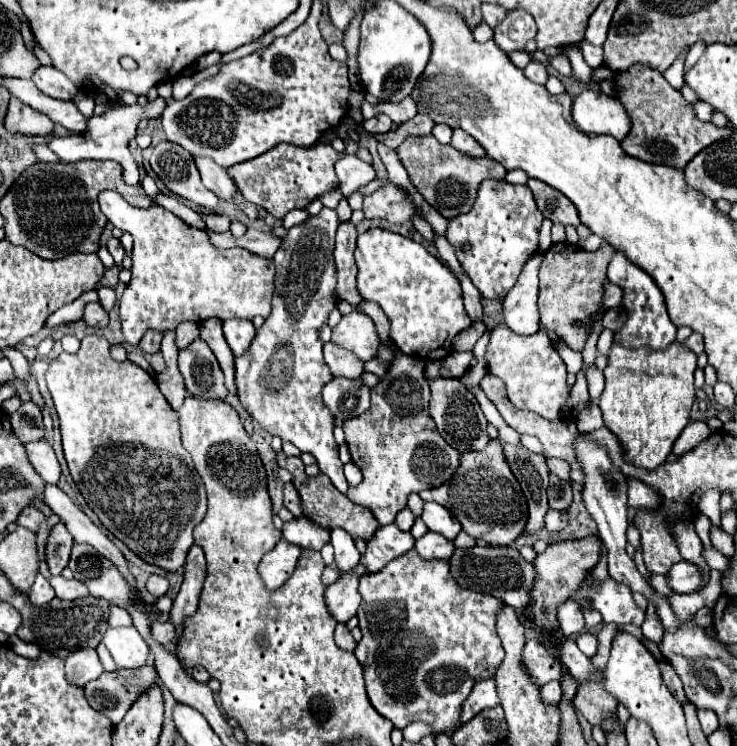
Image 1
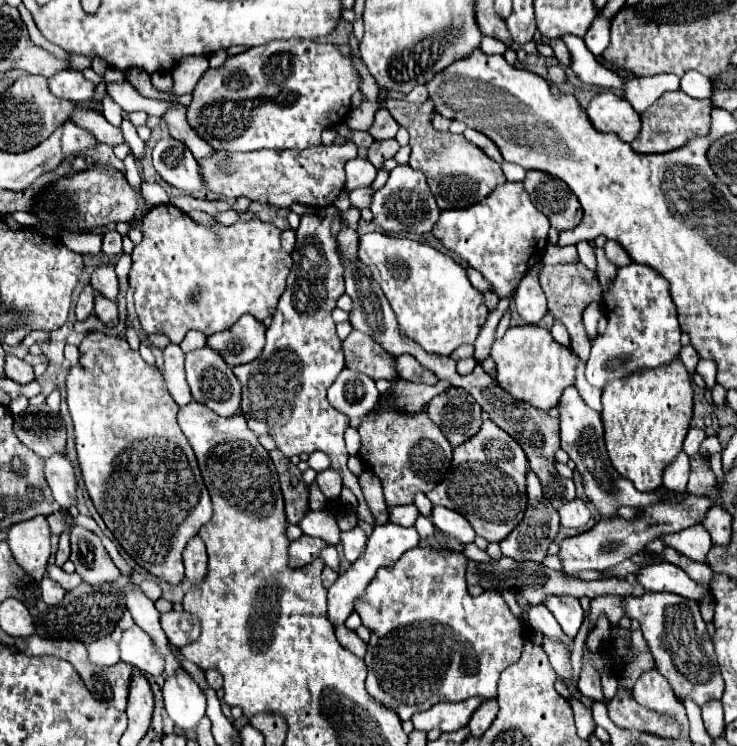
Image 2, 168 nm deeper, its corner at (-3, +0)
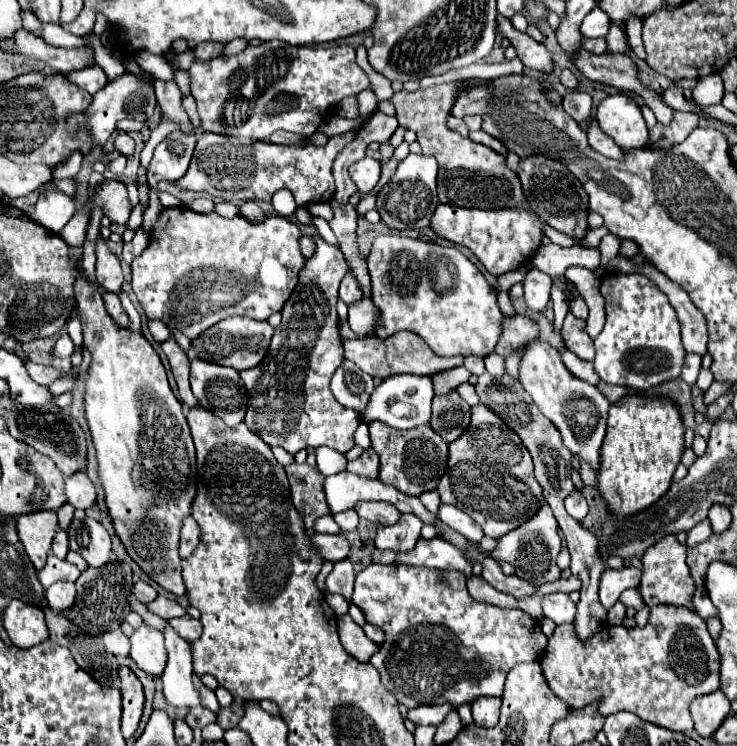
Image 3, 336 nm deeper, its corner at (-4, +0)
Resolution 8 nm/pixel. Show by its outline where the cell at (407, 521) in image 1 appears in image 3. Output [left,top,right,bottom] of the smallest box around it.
[356,502,400,526]

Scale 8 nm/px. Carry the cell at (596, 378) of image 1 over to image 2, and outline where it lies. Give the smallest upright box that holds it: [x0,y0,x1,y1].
[585,262,681,388]

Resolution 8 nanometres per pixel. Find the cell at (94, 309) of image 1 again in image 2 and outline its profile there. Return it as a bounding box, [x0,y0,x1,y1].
[95,294,117,326]

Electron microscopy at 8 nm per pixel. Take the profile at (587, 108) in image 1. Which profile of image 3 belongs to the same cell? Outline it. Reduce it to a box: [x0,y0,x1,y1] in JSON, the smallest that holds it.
[596,94,648,150]

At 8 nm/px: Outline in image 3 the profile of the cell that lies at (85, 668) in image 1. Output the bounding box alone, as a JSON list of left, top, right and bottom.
[102,630,130,656]

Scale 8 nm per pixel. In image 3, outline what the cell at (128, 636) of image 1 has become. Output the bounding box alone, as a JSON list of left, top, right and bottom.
[130,624,166,676]

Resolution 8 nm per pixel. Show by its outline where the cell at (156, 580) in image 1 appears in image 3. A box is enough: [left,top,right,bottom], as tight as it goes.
[132,580,158,604]

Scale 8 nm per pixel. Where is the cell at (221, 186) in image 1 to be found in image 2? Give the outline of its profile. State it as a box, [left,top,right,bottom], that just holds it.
[163,104,213,162]

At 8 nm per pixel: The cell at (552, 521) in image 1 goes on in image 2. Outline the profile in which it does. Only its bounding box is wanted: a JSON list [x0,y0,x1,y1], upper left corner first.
[559,498,591,528]

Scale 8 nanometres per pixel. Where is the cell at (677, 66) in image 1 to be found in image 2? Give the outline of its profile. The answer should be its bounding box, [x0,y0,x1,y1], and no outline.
[623,74,679,110]

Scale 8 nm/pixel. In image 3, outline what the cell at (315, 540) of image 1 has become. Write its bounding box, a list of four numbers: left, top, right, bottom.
[326,558,354,602]

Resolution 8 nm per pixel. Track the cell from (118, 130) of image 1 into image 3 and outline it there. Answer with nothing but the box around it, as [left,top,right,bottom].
[196,42,226,60]

